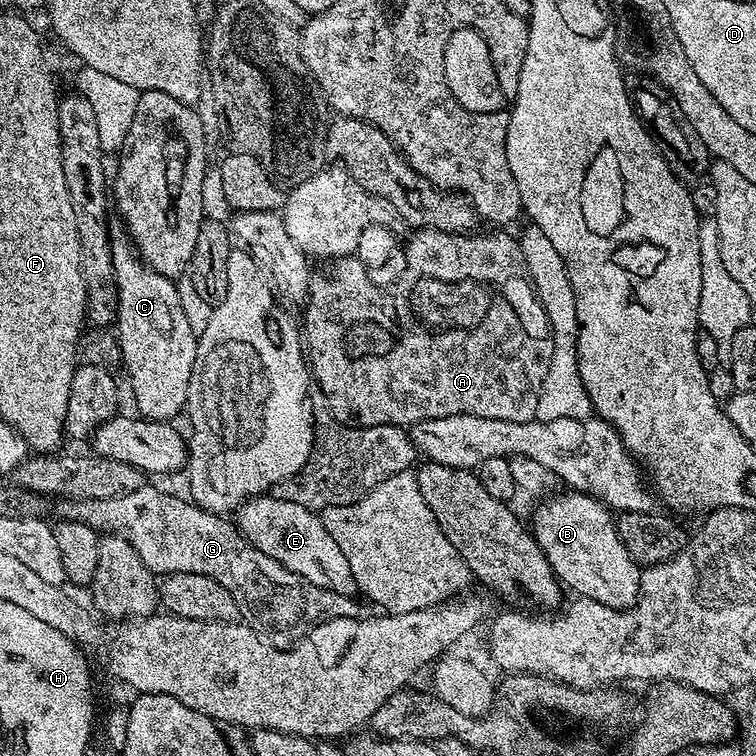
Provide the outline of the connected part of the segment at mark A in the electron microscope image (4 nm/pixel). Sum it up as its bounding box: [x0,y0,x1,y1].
[302,230,552,428]

